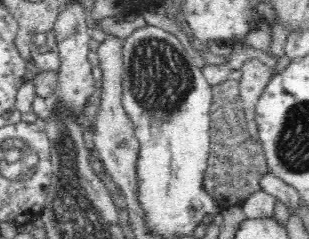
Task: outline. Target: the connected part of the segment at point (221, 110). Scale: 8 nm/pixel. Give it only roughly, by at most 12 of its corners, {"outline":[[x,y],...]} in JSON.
{"outline":[[237,76],[211,88],[203,190],[243,204],[267,174]]}

